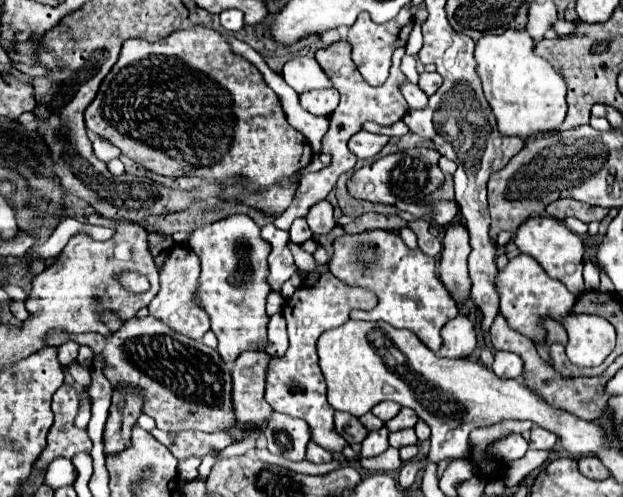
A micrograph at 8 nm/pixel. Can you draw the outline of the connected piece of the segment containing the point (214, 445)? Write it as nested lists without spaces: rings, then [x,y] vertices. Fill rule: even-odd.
[[[153,429],[151,435],[159,443],[163,443],[177,459],[185,459],[191,455],[205,457],[212,450],[222,450],[235,443],[227,432],[216,432],[212,434],[201,431],[179,431],[179,433],[165,433],[159,429]]]

